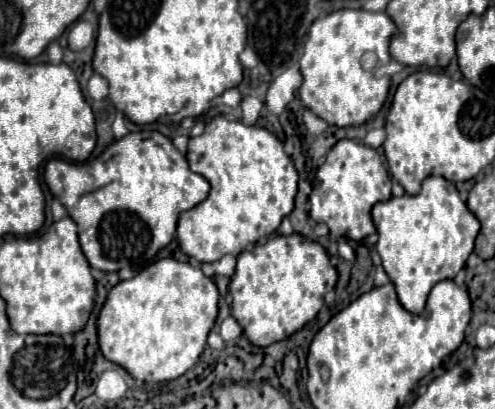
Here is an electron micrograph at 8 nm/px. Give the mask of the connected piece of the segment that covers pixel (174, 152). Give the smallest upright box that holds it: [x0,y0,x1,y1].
[43,130,209,272]

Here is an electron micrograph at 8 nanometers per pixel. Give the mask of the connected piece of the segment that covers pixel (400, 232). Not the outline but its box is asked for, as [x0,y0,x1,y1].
[371,176,479,314]

